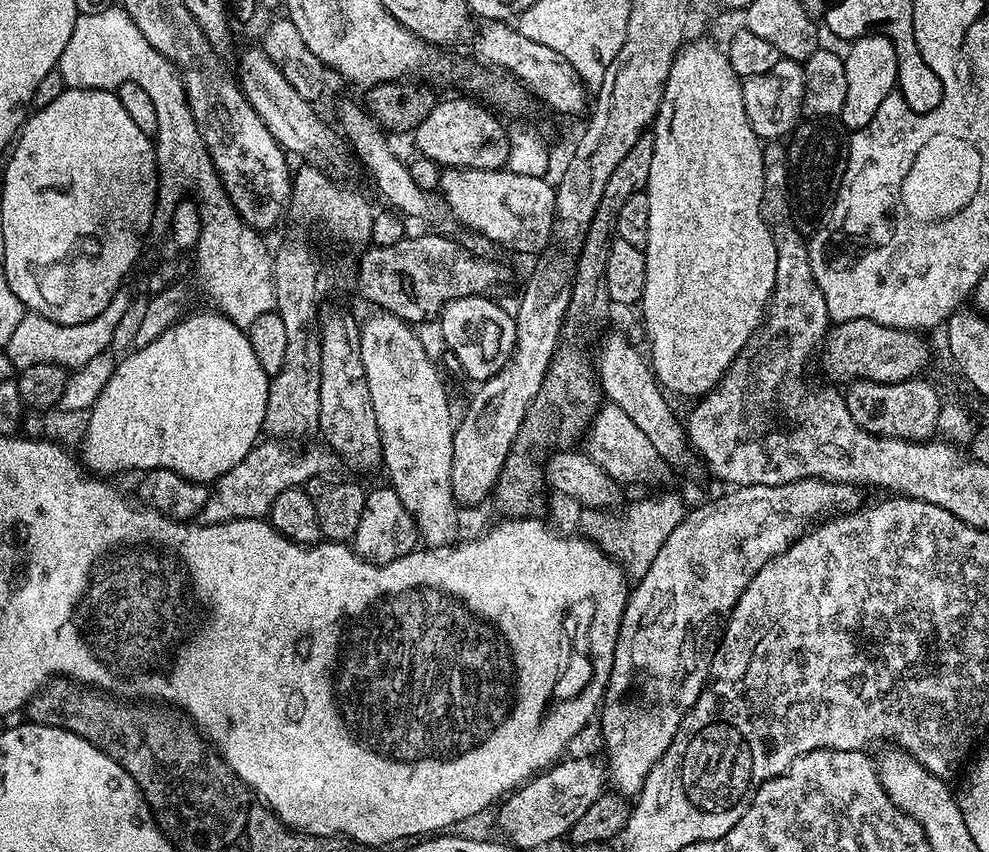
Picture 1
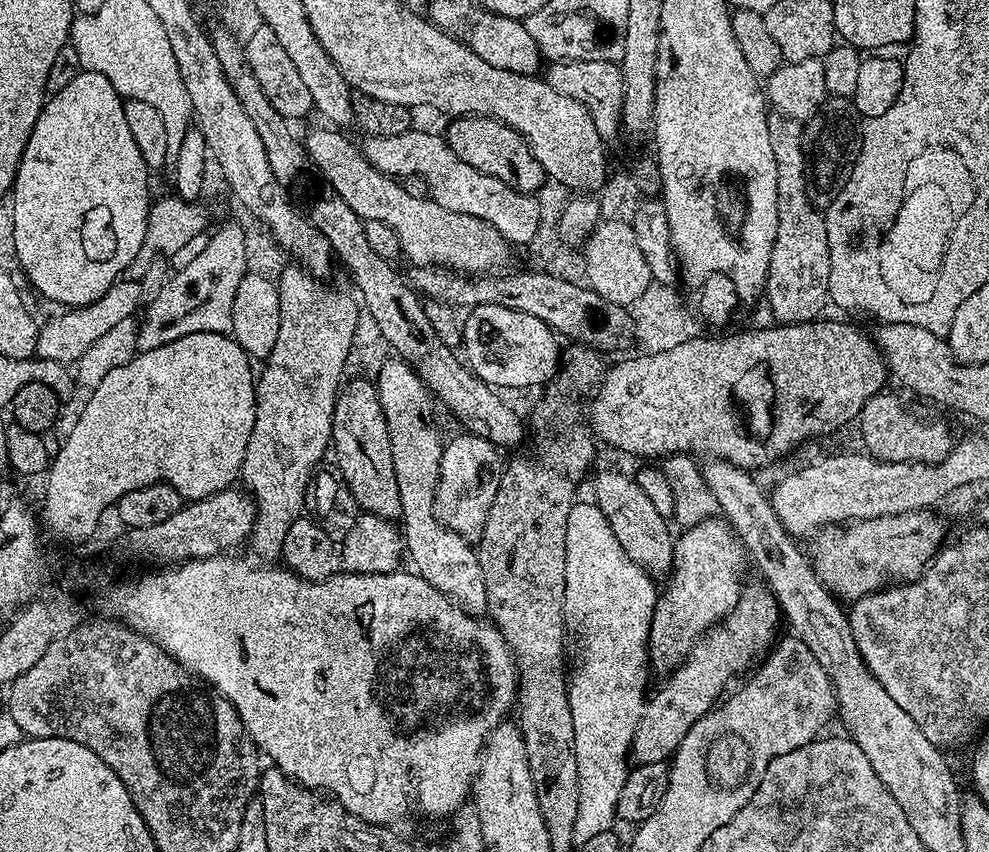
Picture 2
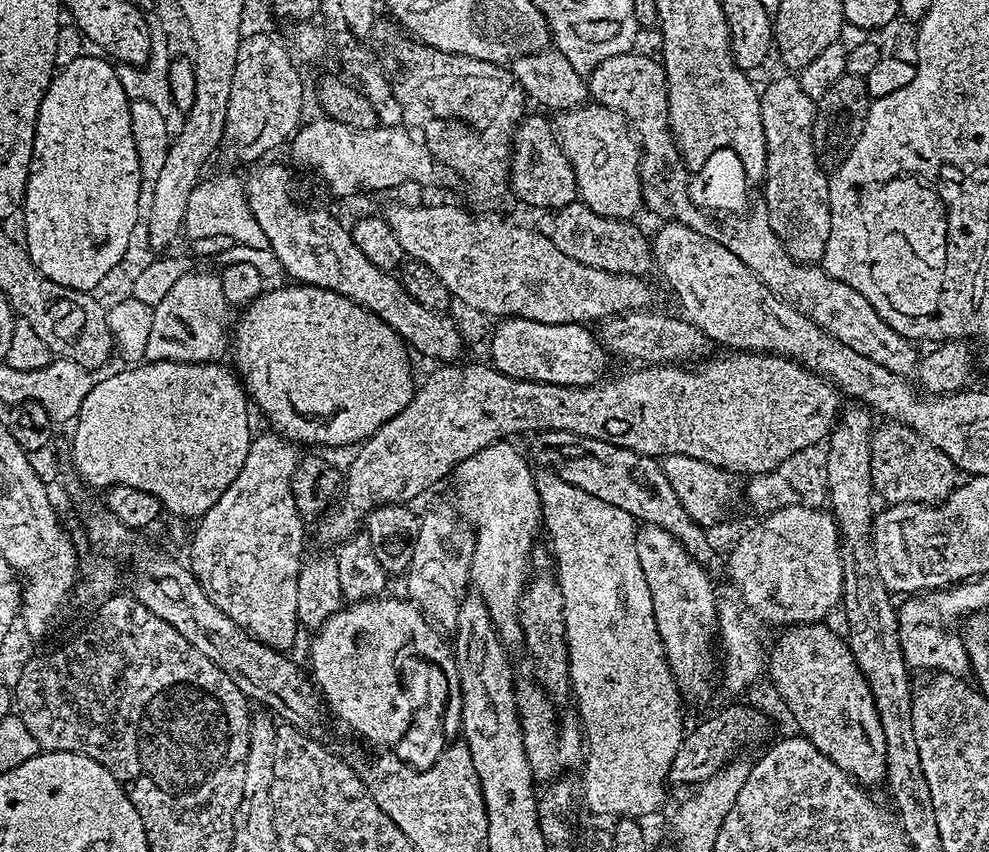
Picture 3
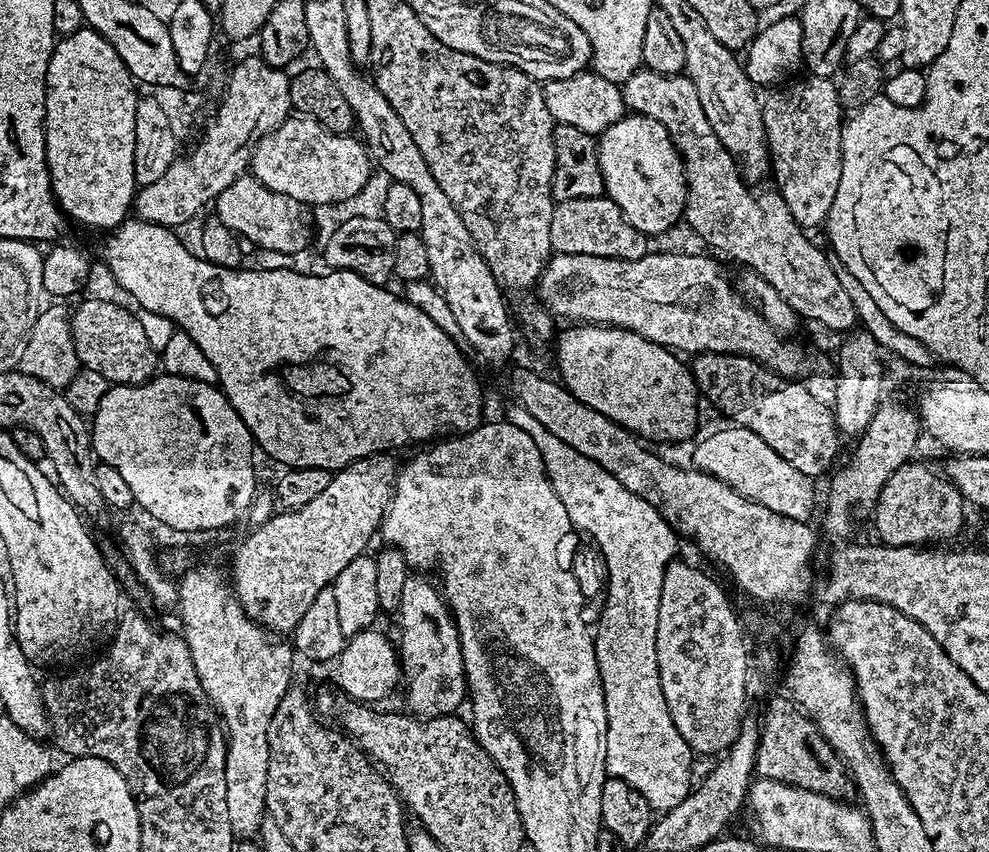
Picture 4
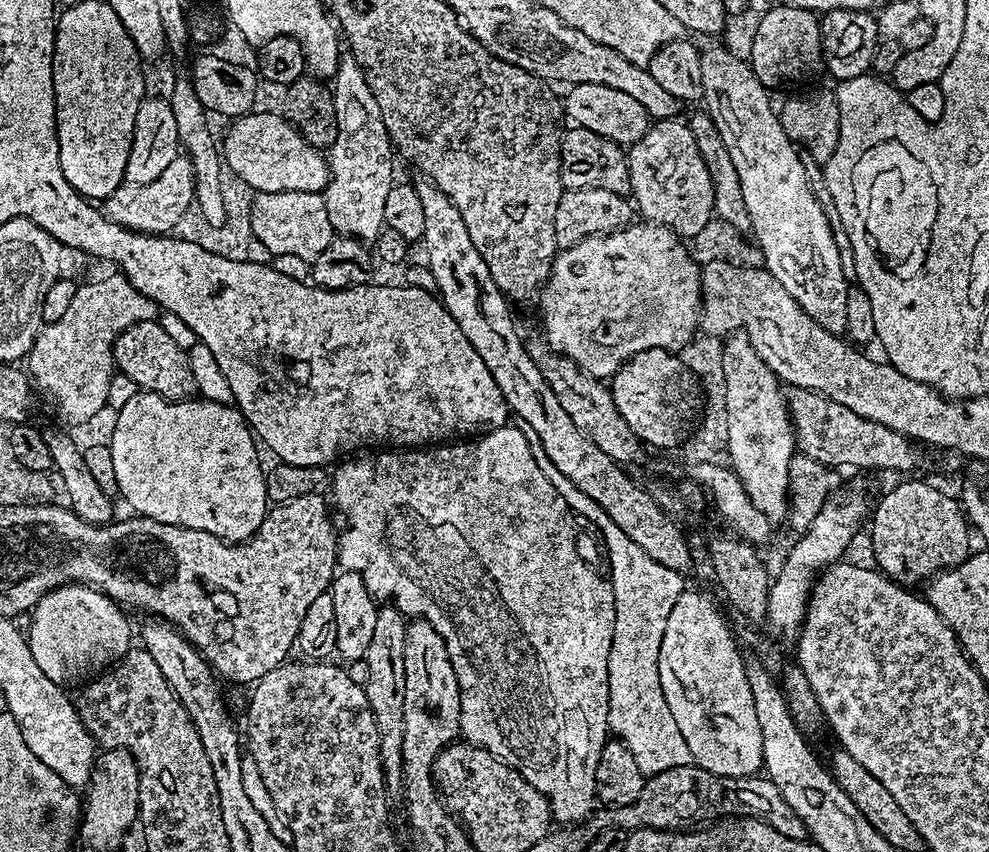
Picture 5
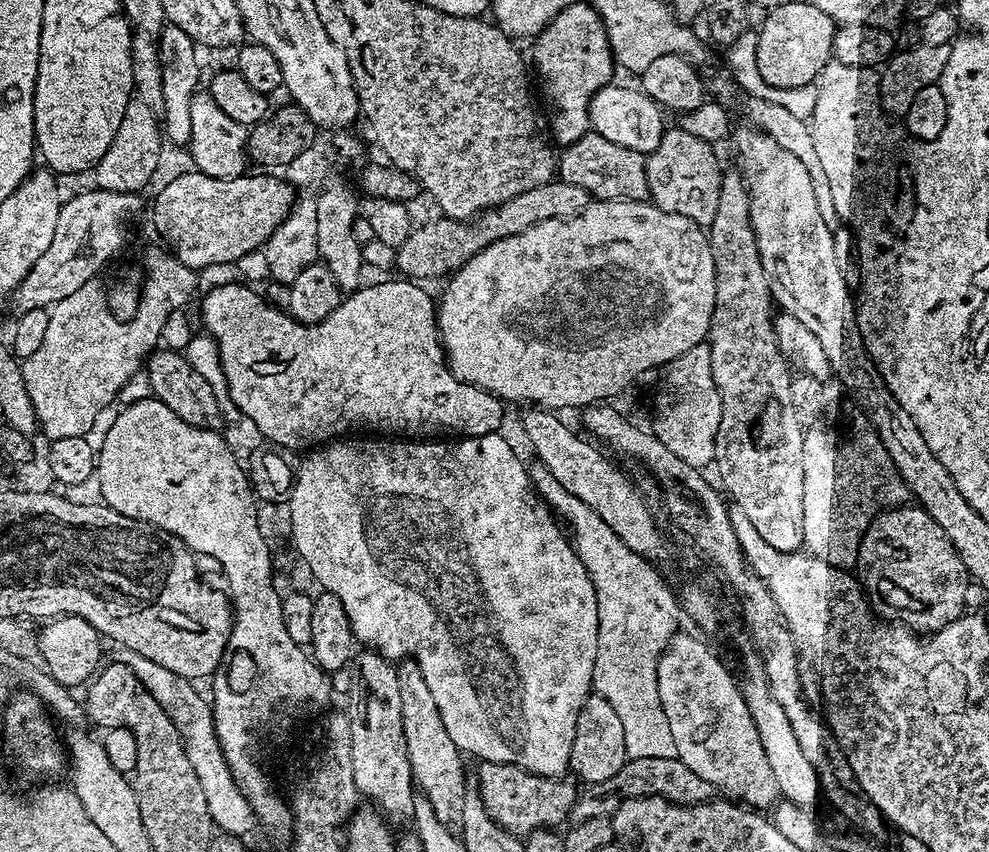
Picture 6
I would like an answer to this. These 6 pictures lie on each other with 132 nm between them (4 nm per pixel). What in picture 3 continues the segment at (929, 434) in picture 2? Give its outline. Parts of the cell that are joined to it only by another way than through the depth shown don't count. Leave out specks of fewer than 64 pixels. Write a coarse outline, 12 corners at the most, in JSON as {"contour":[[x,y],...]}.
{"contour":[[905,424],[872,434],[872,487],[889,505],[934,504],[958,469]]}

